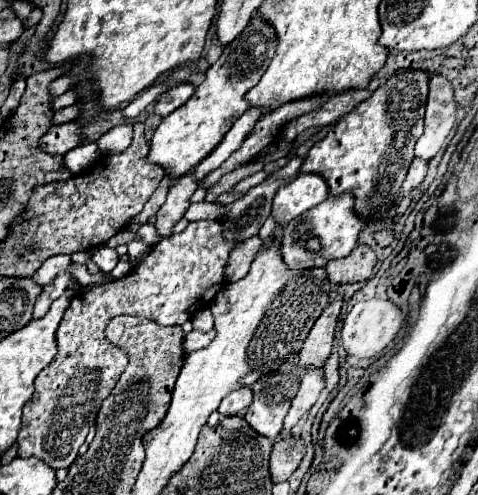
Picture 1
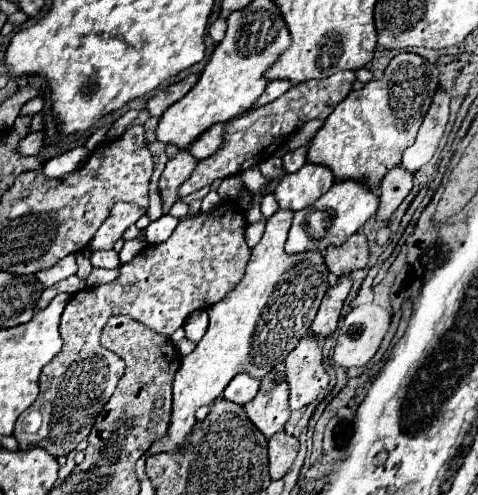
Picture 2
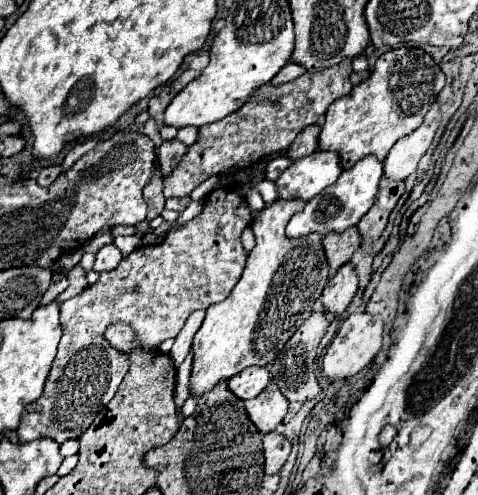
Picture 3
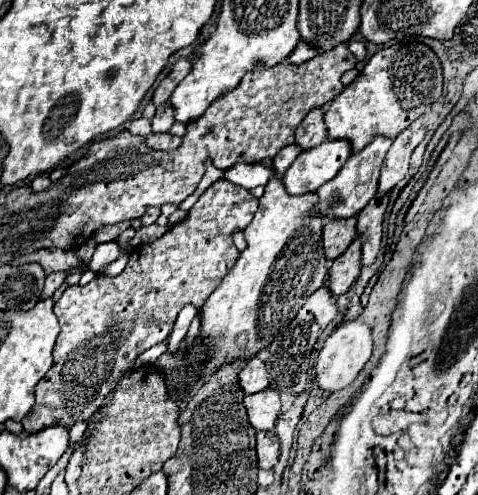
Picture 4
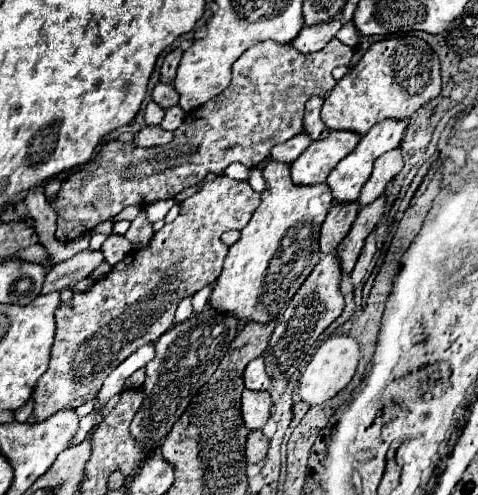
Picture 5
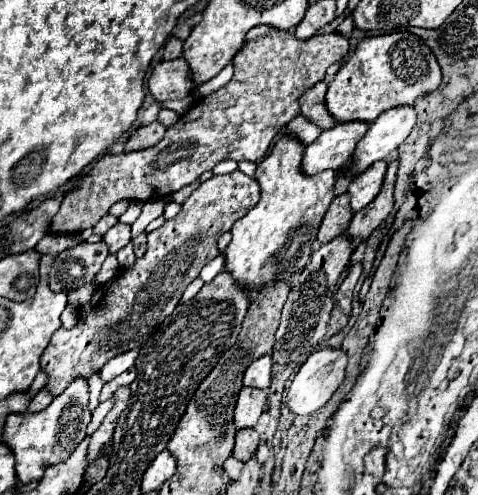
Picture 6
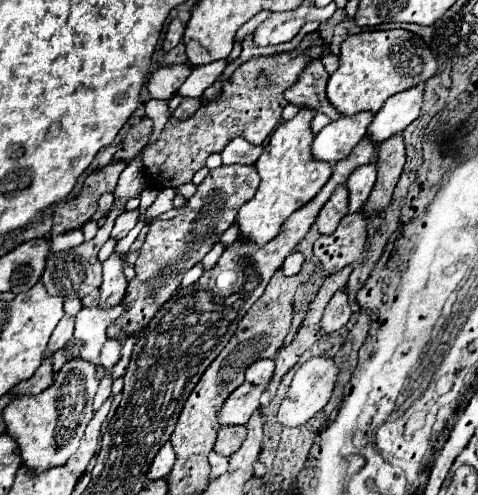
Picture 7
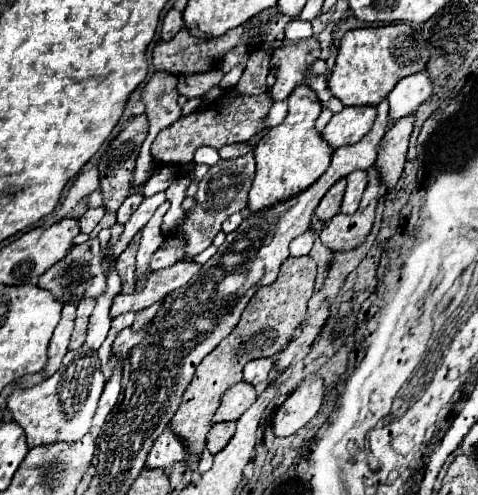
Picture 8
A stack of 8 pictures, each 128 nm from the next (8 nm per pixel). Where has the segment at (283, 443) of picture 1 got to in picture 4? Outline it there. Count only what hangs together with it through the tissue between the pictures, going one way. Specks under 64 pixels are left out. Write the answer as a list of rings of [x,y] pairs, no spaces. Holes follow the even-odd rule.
[[[258,432],[256,434],[256,452],[258,452],[258,464],[264,470],[272,470],[280,456],[280,440],[274,432]]]

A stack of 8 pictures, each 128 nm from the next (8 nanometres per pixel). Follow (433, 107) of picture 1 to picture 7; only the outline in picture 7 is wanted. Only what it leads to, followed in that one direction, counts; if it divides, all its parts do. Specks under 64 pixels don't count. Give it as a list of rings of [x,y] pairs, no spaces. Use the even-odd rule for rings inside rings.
[[[376,162],[364,164],[356,168],[356,172],[352,172],[352,176],[346,182],[350,192],[350,214],[360,212],[360,208],[364,206],[374,188],[374,182],[376,182]]]

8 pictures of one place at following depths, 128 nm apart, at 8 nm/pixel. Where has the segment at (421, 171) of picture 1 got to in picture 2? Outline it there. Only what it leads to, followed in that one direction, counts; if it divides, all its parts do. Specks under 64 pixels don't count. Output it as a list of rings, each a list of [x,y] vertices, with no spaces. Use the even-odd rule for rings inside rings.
[[[394,168],[388,172],[388,176],[382,180],[380,186],[380,208],[378,218],[390,218],[392,212],[402,204],[402,200],[408,196],[408,192],[414,186],[414,174],[404,168]]]

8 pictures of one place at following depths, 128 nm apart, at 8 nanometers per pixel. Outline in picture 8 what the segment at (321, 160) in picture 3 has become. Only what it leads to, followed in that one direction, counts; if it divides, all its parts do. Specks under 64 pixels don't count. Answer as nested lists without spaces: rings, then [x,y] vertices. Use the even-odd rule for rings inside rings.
[[[352,106],[334,114],[328,126],[322,130],[322,138],[336,150],[340,146],[356,144],[374,124],[374,106]]]

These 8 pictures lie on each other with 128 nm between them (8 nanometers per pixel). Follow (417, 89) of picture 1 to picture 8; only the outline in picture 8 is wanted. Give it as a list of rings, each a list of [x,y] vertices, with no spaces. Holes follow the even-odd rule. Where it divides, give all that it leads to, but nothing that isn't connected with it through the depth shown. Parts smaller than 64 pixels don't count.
[[[408,24],[350,30],[340,42],[328,88],[344,106],[378,106],[404,76],[422,72],[428,58],[430,52],[424,38]]]

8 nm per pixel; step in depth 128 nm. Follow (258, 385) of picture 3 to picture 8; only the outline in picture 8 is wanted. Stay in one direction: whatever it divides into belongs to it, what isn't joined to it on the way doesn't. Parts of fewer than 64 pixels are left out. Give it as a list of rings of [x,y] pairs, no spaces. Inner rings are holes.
[[[272,358],[252,360],[252,362],[248,362],[246,368],[244,368],[244,380],[246,380],[248,384],[254,384],[254,386],[256,386],[256,384],[268,380],[268,374],[270,374],[272,366],[274,366]]]

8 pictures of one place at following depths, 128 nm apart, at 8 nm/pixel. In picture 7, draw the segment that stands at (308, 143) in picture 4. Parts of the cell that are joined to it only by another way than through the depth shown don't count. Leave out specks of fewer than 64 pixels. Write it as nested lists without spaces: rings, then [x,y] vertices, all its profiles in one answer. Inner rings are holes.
[[[316,60],[316,64],[310,64],[304,70],[304,76],[300,76],[300,80],[286,92],[286,100],[300,108],[310,108],[314,112],[322,112],[330,120],[338,120],[342,114],[326,98],[328,78],[330,76],[324,70],[324,64],[320,60]]]

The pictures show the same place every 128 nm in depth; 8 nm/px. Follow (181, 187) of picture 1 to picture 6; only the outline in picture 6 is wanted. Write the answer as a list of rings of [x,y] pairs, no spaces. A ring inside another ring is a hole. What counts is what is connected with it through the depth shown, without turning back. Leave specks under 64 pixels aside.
[[[156,120],[156,122],[152,122],[152,124],[148,124],[148,126],[142,126],[142,128],[138,128],[130,138],[128,138],[128,144],[126,144],[126,152],[130,152],[130,150],[142,150],[142,148],[150,148],[150,146],[154,146],[154,144],[158,144],[162,138],[164,138],[164,132],[166,132],[166,128]]]

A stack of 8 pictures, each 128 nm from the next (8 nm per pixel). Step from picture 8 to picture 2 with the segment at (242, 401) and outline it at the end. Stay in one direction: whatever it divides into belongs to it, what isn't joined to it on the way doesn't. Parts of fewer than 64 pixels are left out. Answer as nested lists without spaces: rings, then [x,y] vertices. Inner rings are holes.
[[[270,376],[266,384],[260,386],[258,396],[244,406],[244,412],[252,420],[252,424],[266,436],[274,436],[280,432],[290,416],[288,408],[288,382],[284,378]]]

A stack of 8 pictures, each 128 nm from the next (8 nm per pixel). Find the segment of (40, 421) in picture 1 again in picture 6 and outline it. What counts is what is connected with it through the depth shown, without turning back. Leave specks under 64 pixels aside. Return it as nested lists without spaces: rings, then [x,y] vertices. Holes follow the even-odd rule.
[[[240,170],[212,176],[208,182],[202,182],[192,196],[182,204],[178,216],[174,220],[168,220],[164,226],[148,234],[148,250],[142,258],[136,258],[132,268],[120,268],[104,286],[96,290],[90,302],[78,308],[78,324],[70,330],[58,328],[48,344],[48,348],[42,354],[42,370],[48,374],[46,388],[52,394],[52,398],[60,396],[68,388],[70,382],[76,378],[88,380],[90,374],[98,372],[110,358],[124,354],[128,350],[140,348],[154,332],[160,328],[160,324],[174,312],[176,304],[180,302],[186,286],[198,278],[204,264],[208,264],[212,258],[220,254],[216,242],[218,236],[228,232],[236,220],[240,220],[244,214],[248,214],[250,208],[258,204],[260,198],[260,186],[254,178],[248,178]]]

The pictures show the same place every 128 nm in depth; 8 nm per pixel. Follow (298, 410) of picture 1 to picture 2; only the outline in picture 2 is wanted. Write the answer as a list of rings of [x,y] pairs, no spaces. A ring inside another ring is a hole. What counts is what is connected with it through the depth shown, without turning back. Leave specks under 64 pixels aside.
[[[304,336],[286,356],[286,380],[290,386],[290,410],[300,410],[316,400],[328,386],[328,374],[322,362],[322,348],[314,336]]]

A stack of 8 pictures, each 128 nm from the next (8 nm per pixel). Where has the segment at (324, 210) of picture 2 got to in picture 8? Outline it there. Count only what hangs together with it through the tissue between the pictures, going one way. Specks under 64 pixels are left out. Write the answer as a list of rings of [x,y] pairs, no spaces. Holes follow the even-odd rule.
[[[426,72],[400,80],[400,84],[396,84],[396,88],[388,94],[390,122],[414,114],[418,106],[430,98],[430,94],[432,94],[432,80],[428,78]]]

